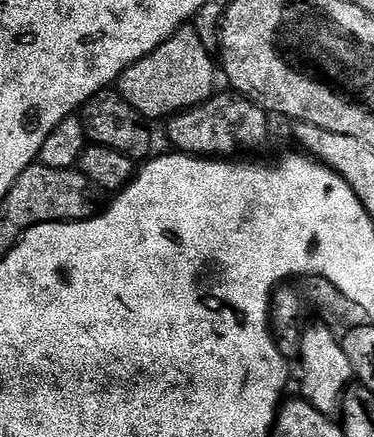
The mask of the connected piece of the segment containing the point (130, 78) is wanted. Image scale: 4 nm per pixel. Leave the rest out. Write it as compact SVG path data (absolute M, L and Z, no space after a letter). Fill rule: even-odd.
M188 24L165 40L165 44L158 46L152 54L137 60L120 74L117 92L144 120L166 120L172 114L182 114L184 110L208 102L216 93L215 74L217 78L217 62L212 51L201 44L194 25Z

